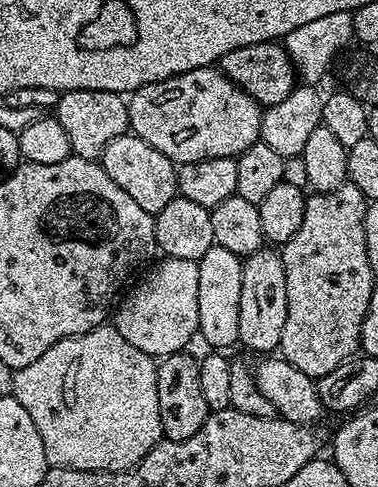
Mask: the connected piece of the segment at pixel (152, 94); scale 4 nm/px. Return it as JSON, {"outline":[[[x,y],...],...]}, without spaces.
{"outline":[[[215,66],[190,69],[131,92],[128,126],[146,145],[154,145],[173,163],[193,163],[218,157],[235,159],[260,137],[262,108]]]}

